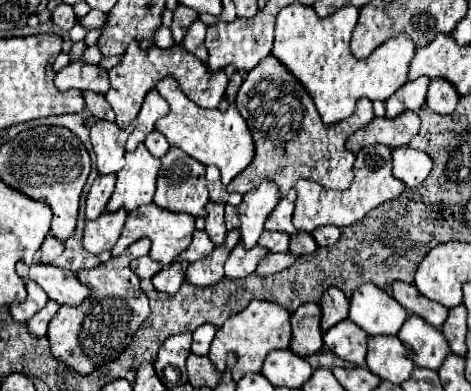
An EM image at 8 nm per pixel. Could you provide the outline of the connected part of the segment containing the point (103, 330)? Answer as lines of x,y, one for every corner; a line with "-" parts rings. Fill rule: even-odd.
139,239
137,243
129,245
125,253
117,259
109,259
101,267
93,271
79,271
79,281
91,291
89,297
79,305
61,305
55,317
49,321
47,339
51,345
51,353
57,361
65,363
65,367
81,373
91,375
97,367
113,361
119,353
133,341
133,333
139,325
149,317
149,301
147,295
139,287
137,275
133,275
129,263
141,255
149,253
149,241

